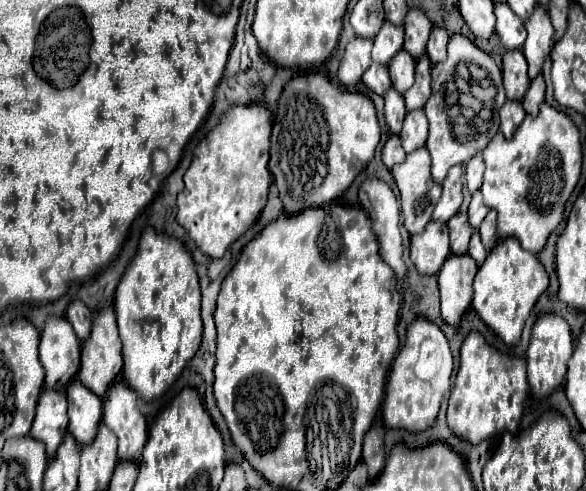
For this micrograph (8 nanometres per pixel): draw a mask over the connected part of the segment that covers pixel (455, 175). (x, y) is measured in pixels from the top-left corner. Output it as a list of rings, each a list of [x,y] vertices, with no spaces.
[[[455,166],[451,168],[447,180],[443,182],[443,194],[433,210],[433,220],[447,222],[451,216],[459,212],[459,206],[463,202],[461,188],[463,188],[463,166]]]

